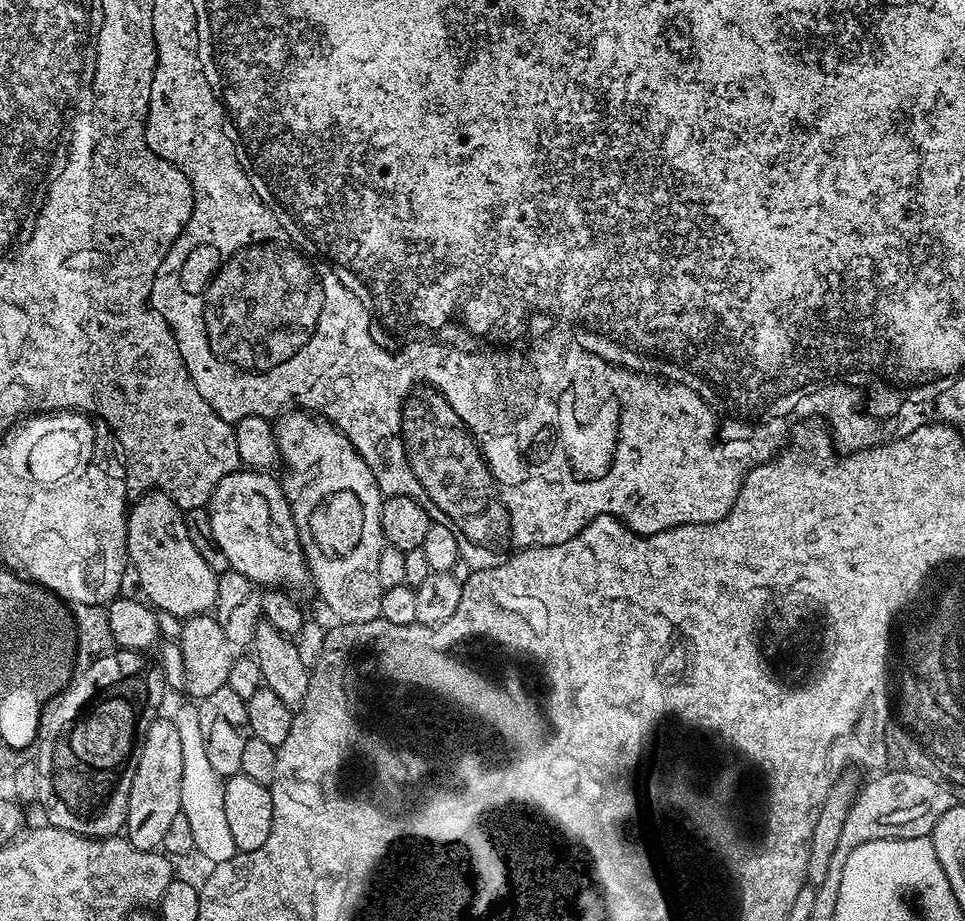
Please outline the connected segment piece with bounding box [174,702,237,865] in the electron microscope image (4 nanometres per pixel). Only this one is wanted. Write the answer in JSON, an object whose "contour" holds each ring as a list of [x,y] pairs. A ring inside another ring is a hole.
{"contour":[[[188,702],[191,704],[184,704],[180,709],[174,713],[174,719],[176,725],[178,726],[178,734],[180,735],[182,741],[182,798],[180,799],[180,811],[186,814],[186,822],[190,822],[190,830],[194,830],[194,849],[195,851],[201,852],[202,854],[206,854],[206,858],[210,858],[215,862],[216,865],[221,864],[222,862],[226,862],[230,859],[230,857],[235,856],[237,851],[234,846],[234,837],[230,834],[230,825],[226,823],[226,802],[224,801],[224,780],[222,777],[216,773],[213,766],[210,766],[208,755],[206,755],[205,743],[202,740],[202,731],[199,726],[199,710],[197,705],[192,702]]]}

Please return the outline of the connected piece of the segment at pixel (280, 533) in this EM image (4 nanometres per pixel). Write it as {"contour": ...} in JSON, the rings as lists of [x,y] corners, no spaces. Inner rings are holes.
{"contour":[[[237,470],[226,474],[226,478],[222,478],[218,486],[214,486],[214,494],[206,507],[210,514],[210,527],[214,530],[214,542],[222,546],[222,554],[226,554],[231,571],[246,574],[246,578],[250,578],[256,586],[268,584],[264,586],[283,586],[293,590],[299,584],[307,585],[310,573],[283,483],[277,477],[275,480],[272,474],[268,470]]]}

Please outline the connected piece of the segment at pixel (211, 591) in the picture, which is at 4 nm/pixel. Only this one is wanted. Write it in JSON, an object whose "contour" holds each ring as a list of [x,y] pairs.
{"contour":[[[149,490],[139,499],[128,510],[128,559],[144,591],[143,599],[168,616],[187,618],[211,613],[216,607],[218,574],[206,566],[206,558],[190,542],[184,512],[166,492]]]}

